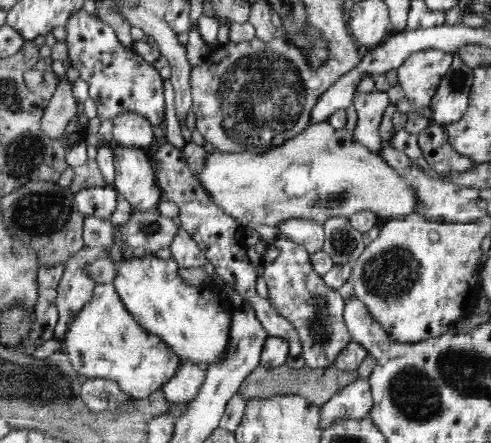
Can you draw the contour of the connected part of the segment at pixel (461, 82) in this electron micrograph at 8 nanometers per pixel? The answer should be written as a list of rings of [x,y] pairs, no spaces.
[[[454,54],[453,63],[429,105],[433,123],[442,126],[458,121],[466,113],[473,83],[474,69],[471,69],[458,54]]]

